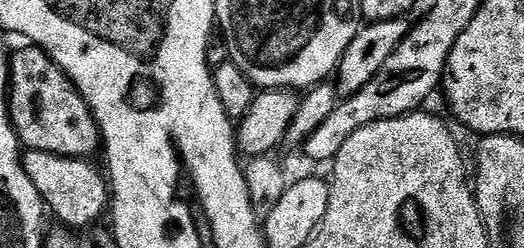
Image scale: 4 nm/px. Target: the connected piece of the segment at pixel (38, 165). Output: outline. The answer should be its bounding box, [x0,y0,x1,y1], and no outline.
[25,150,111,230]

